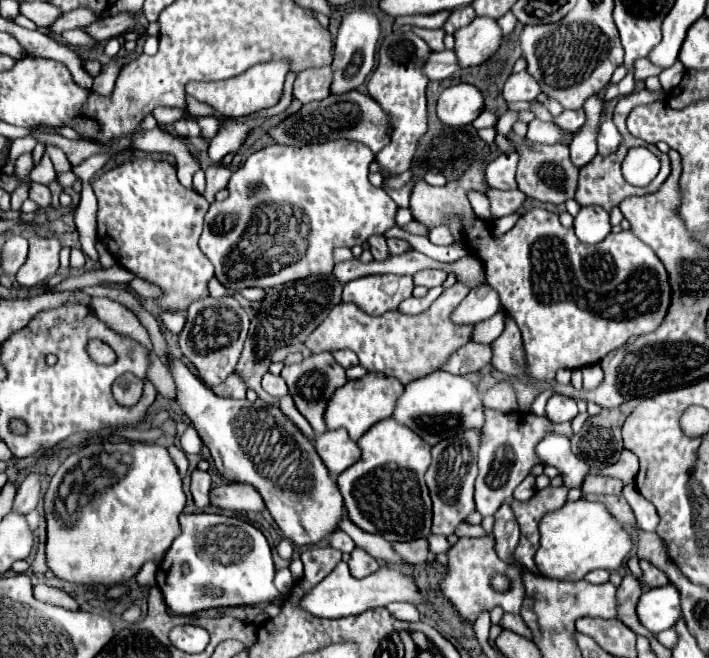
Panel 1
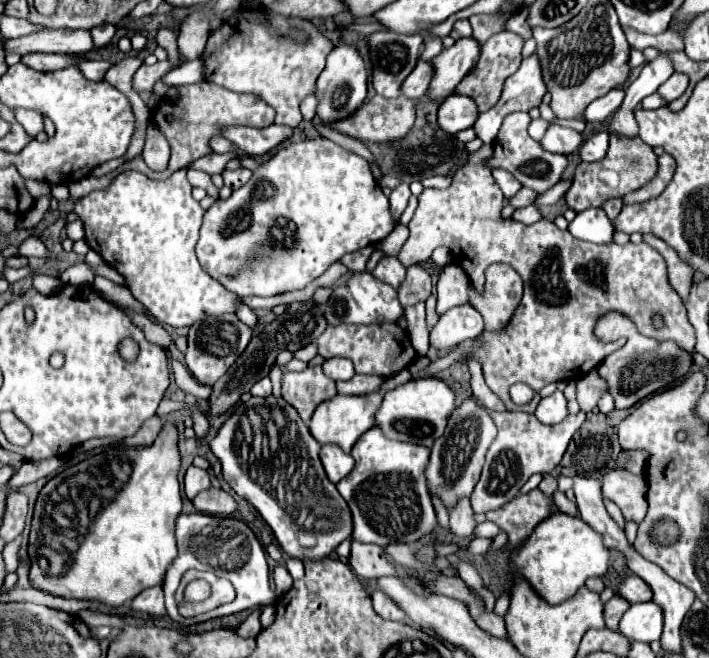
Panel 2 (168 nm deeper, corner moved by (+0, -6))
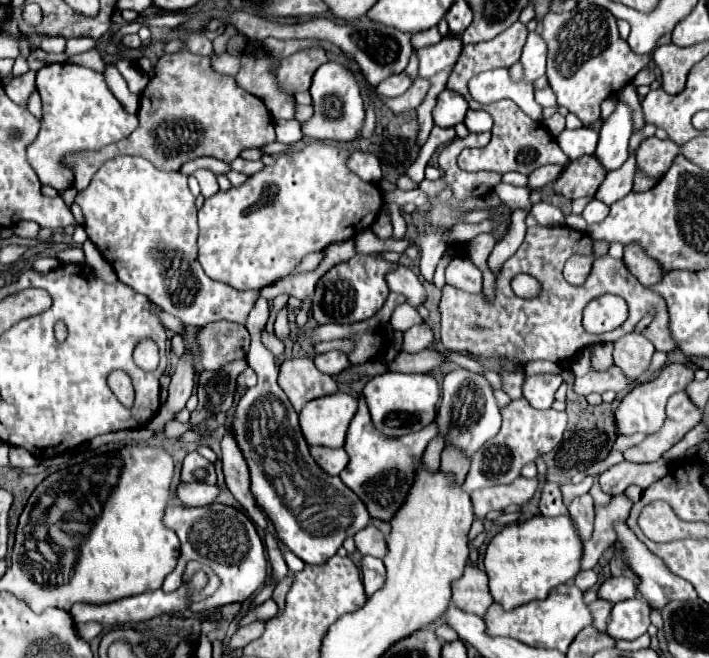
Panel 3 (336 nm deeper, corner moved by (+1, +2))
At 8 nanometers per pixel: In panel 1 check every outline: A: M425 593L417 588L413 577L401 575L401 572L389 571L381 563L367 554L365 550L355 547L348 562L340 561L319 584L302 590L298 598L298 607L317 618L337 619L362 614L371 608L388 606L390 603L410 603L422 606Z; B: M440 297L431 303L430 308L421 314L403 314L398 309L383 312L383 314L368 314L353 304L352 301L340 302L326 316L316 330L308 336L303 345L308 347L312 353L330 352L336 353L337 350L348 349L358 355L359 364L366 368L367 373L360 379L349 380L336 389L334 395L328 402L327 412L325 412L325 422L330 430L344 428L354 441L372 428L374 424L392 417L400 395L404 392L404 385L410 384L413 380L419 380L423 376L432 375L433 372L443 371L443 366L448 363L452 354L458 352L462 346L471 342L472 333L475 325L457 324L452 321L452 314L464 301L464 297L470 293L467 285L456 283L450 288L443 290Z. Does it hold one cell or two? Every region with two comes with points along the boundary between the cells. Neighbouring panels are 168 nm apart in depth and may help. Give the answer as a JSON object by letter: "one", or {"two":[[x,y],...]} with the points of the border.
{"A":{"two":[[347,562],[348,570],[354,577],[370,575],[381,567]]},"B":{"two":[[367,372],[374,371],[390,375],[403,385]]}}

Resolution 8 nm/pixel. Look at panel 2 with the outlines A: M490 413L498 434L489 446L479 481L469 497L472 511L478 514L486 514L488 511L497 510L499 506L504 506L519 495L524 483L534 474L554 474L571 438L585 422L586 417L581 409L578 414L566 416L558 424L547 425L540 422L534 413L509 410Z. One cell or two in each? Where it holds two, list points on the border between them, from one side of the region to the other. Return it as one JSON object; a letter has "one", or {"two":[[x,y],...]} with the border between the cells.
{"A":"one"}

